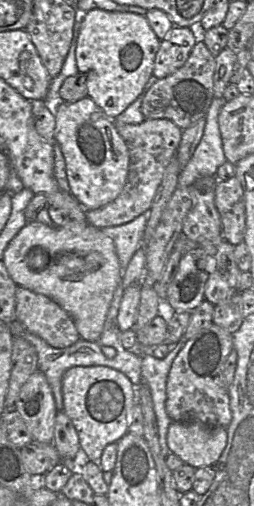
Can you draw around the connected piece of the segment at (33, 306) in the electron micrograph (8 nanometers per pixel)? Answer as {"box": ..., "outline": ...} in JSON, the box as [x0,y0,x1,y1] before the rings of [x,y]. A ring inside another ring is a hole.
{"box":[16,286,80,348],"outline":[[[17,286],[16,320],[54,348],[75,344],[80,335],[69,314],[50,298]]]}

